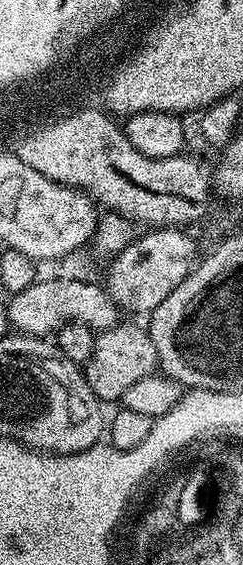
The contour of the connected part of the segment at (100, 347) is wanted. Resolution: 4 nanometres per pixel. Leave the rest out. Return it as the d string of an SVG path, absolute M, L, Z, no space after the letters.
M118 324L110 330L100 331L93 339L93 351L89 361L84 363L83 373L91 392L100 398L102 403L116 403L131 388L131 384L143 380L143 376L158 369L155 344L148 329L141 326L124 326Z

